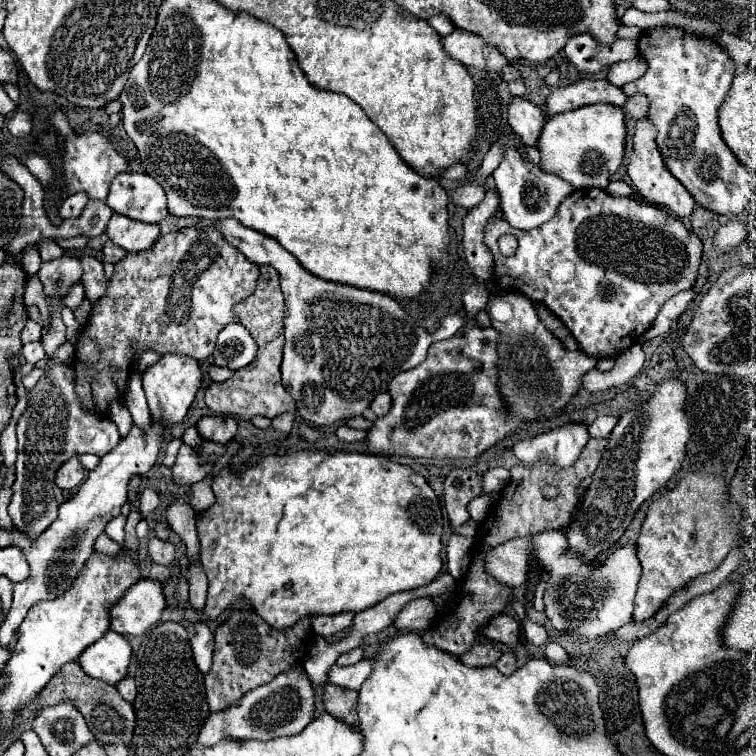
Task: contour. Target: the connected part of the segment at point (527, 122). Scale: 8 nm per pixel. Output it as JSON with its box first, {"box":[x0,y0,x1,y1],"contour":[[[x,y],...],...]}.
{"box":[509,98,545,148],"contour":[[[513,98],[509,104],[509,126],[527,146],[537,148],[537,138],[545,124],[543,112],[525,98]]]}

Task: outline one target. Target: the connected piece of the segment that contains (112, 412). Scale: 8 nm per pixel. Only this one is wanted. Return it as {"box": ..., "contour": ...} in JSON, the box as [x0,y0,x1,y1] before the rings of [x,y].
{"box":[107,400,133,436],"contour":[[[113,400],[109,402],[109,410],[107,410],[107,418],[119,428],[119,434],[125,436],[129,432],[129,426],[133,424],[131,414],[127,410],[127,406],[121,400]]]}

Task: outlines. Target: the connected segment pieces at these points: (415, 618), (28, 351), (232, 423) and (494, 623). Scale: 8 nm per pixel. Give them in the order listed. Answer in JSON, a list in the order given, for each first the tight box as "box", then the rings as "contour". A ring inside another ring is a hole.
[{"box":[393,598,435,632],"contour":[[[429,598],[411,600],[393,620],[393,626],[401,632],[425,632],[435,618],[435,606]]]},{"box":[21,342,45,364],"contour":[[[29,342],[29,344],[25,344],[23,350],[21,350],[21,354],[23,354],[25,362],[29,362],[29,364],[37,364],[45,356],[43,348],[41,348],[41,342]]]},{"box":[197,416,237,444],"contour":[[[205,416],[197,422],[199,434],[217,444],[227,444],[237,434],[237,420],[233,416]]]},{"box":[483,614,519,646],"contour":[[[499,614],[487,622],[487,626],[483,628],[483,636],[495,642],[513,646],[519,640],[519,624],[511,616]]]}]

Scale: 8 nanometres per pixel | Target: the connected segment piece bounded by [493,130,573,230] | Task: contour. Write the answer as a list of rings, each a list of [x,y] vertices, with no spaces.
[[[503,130],[499,134],[499,140],[503,142],[503,160],[497,166],[497,170],[493,172],[493,180],[495,180],[495,186],[497,186],[499,198],[501,198],[499,206],[501,206],[503,218],[513,228],[531,230],[531,228],[537,228],[543,222],[547,222],[557,212],[559,200],[565,200],[573,192],[573,186],[569,182],[561,180],[555,174],[543,172],[537,164],[533,164],[525,156],[525,150],[527,150],[525,146],[515,148],[515,146],[509,144],[509,140],[507,140],[509,134],[511,134],[511,130]]]

